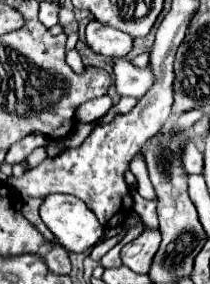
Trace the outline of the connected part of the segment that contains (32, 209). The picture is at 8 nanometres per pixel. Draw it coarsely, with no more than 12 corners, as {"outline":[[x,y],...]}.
{"outline":[[42,197],[26,199],[22,207],[24,217],[32,225],[42,223],[38,209]]}

